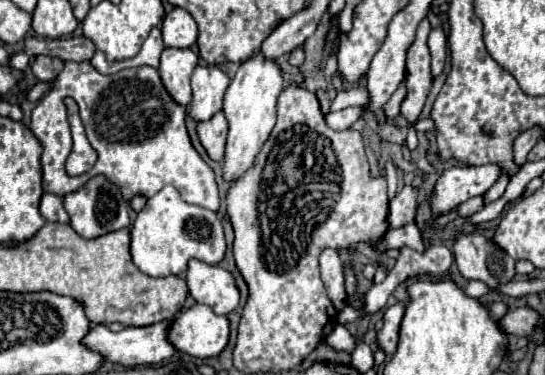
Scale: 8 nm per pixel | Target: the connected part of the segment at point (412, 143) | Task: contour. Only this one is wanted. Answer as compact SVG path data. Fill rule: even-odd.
M423 19L417 27L417 37L407 51L407 99L401 105L401 115L411 123L409 133L407 133L407 147L409 151L415 151L417 147L417 131L415 123L419 119L419 113L423 109L425 97L431 89L431 55L427 47L427 35L431 31L431 25L427 19Z

